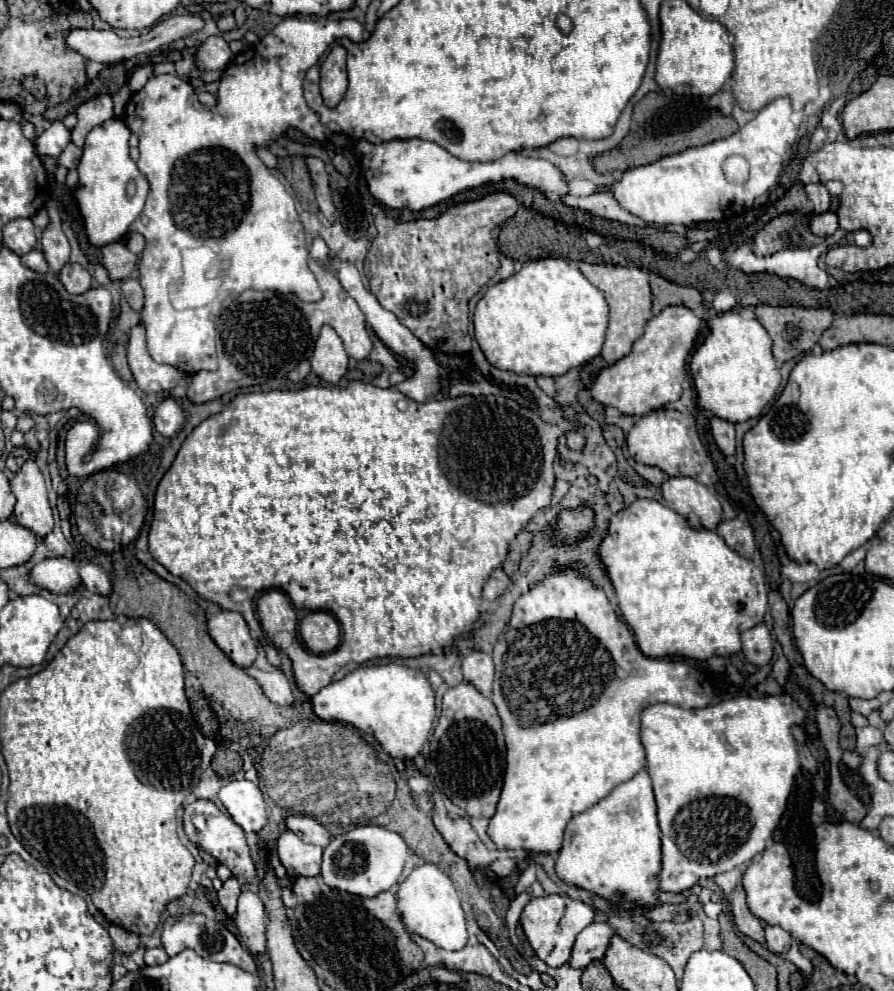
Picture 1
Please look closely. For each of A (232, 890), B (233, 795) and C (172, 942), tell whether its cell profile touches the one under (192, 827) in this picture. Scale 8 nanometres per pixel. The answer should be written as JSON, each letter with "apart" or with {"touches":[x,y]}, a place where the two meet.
{"A":{"touches":[237,879]},"B":{"touches":[235,821]},"C":"apart"}

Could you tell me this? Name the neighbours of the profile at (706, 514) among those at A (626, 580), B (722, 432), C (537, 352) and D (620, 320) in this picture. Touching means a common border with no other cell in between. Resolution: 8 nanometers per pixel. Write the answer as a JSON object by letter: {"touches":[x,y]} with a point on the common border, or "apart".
{"A":{"touches":[687,518]},"B":"apart","C":"apart","D":"apart"}

